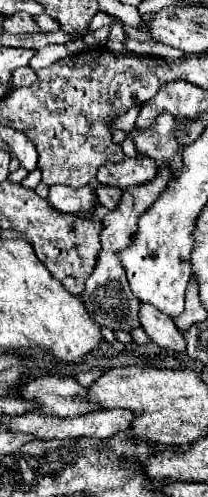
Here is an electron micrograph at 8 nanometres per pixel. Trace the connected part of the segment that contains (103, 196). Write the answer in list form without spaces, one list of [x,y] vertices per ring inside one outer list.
[[[98,183],[98,185],[94,187],[94,195],[96,195],[96,199],[98,199],[100,205],[104,205],[104,207],[108,207],[108,209],[114,209],[118,197],[122,195],[122,189],[110,187],[110,185],[100,185],[100,183]]]

